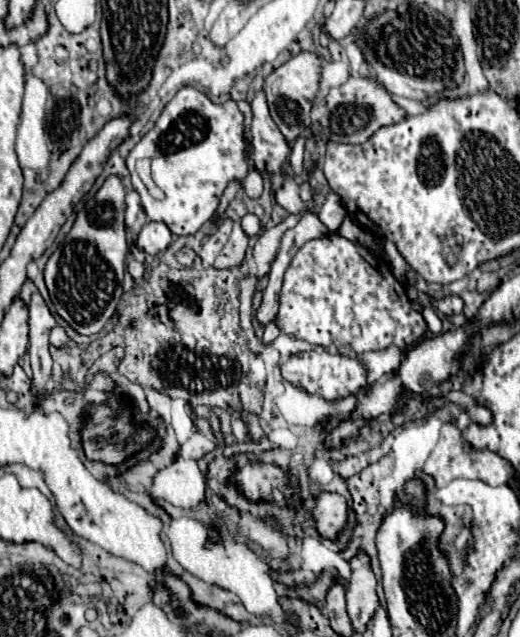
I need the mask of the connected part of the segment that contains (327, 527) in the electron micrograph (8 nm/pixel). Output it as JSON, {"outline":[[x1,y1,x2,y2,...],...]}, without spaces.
{"outline":[[319,492,311,514,315,518,315,530,327,540,337,540,349,526,347,500,335,492]]}

